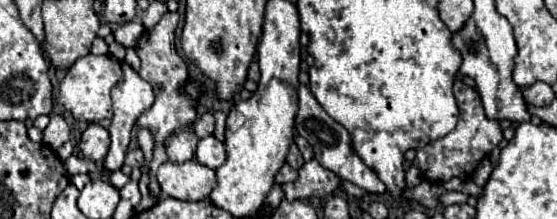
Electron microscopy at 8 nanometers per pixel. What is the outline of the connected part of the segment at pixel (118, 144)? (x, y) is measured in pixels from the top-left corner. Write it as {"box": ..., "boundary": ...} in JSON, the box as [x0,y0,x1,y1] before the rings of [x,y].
{"box":[103,64,155,172],"boundary":[[[123,64],[123,74],[125,74],[125,82],[121,86],[115,86],[115,90],[111,90],[115,116],[109,126],[111,146],[103,162],[103,166],[111,172],[121,170],[125,162],[127,146],[131,142],[131,132],[137,120],[155,102],[155,94],[149,82],[139,78],[139,74],[133,72],[127,64]]]}

